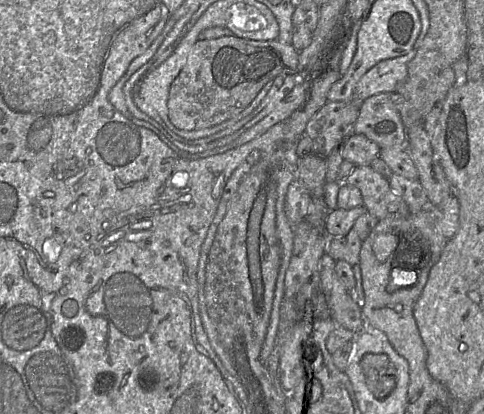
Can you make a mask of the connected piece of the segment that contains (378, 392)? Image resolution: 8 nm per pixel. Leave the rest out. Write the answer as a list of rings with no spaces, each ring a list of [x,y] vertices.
[[[368,353],[363,361],[363,373],[366,382],[377,398],[383,398],[390,394],[396,385],[395,377],[388,377],[386,366],[388,357],[383,354]]]

